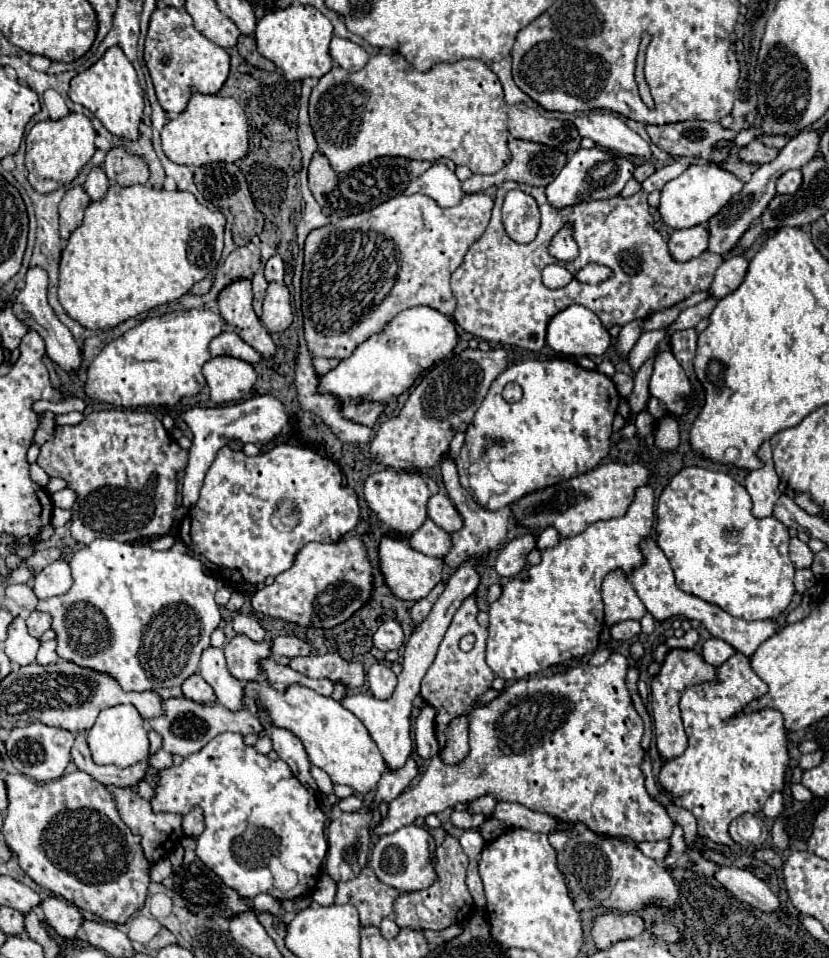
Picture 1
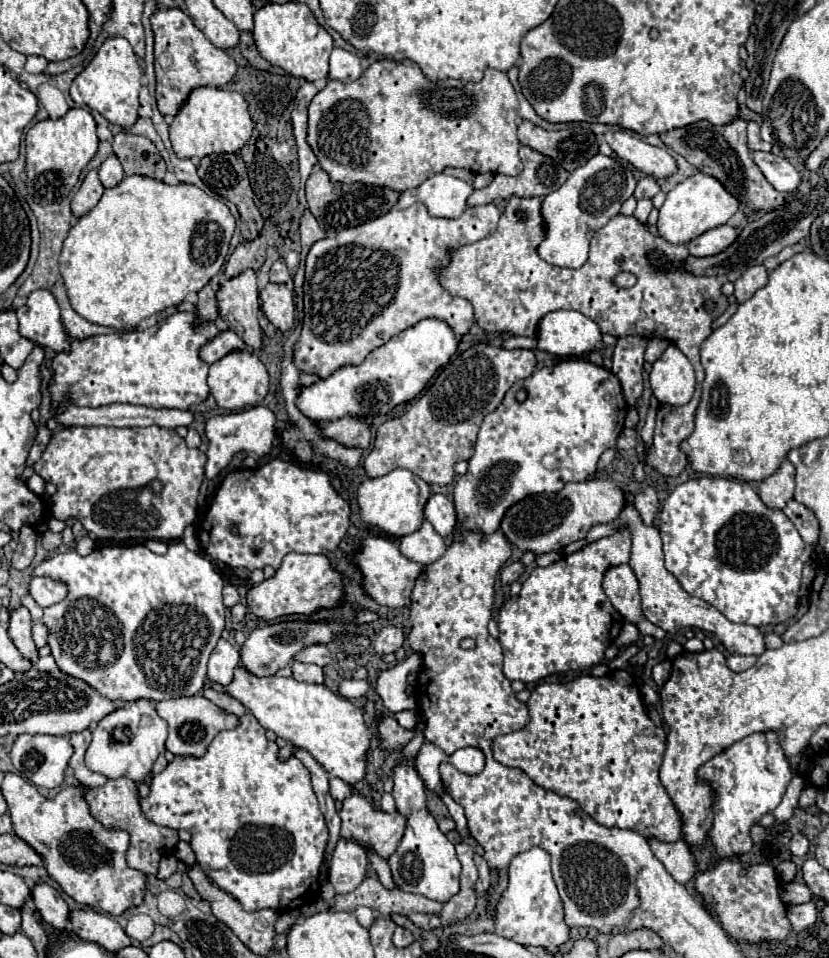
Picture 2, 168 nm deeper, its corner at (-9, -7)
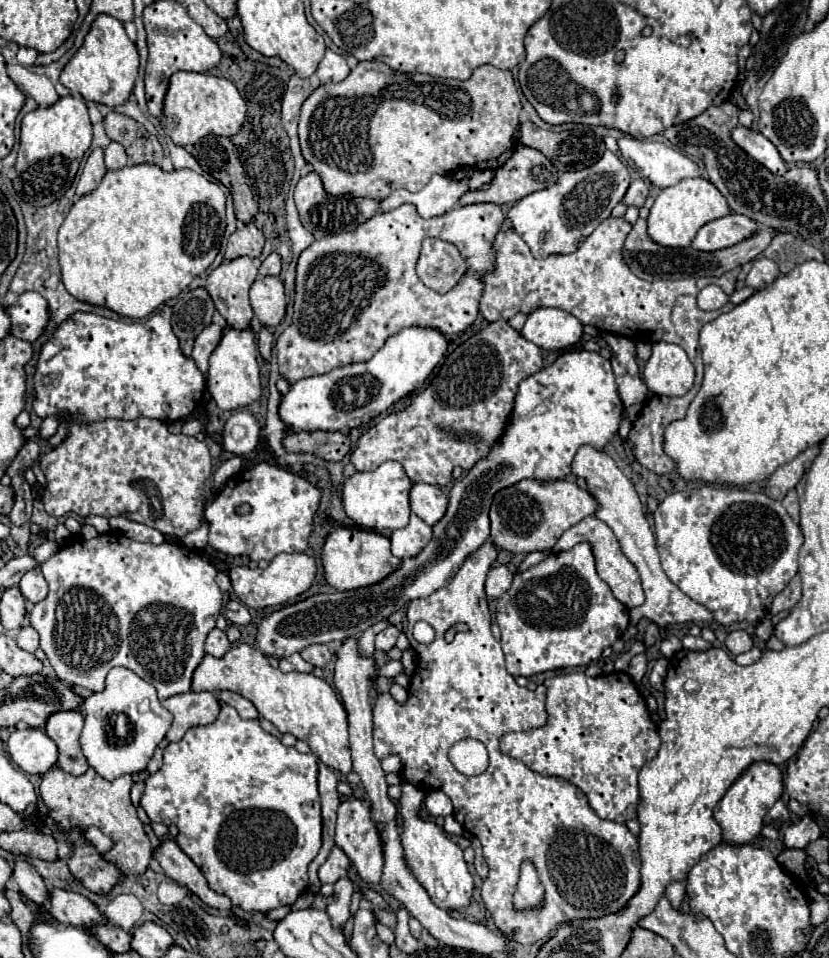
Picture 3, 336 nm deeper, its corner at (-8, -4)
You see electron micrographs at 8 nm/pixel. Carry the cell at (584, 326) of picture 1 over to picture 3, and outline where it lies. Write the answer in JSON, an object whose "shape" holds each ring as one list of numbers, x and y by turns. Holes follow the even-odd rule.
{"shape":[[535,309,521,329,521,335,547,351,573,347,583,337,583,323,563,309]]}

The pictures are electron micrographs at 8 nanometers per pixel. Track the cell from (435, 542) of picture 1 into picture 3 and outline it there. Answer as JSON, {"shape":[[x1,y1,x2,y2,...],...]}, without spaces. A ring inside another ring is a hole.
{"shape":[[411,515,411,521,407,527,393,531,391,553,399,559,417,557,429,541,431,541,431,527,417,515]]}

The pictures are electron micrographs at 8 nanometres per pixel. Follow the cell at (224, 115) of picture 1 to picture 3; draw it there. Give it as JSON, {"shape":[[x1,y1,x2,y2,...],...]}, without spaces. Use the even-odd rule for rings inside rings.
{"shape":[[179,71,171,77,169,91,165,95,165,111,161,117,161,125,175,145,187,147,195,145,197,141,201,141,201,137,207,135,237,135,245,123,245,111,247,105,229,79,213,77,207,73]]}

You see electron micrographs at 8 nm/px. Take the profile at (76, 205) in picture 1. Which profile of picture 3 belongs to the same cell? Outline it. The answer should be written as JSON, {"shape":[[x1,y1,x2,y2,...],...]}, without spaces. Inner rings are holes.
{"shape":[[93,149,85,167,83,167,83,173,79,177,79,183,77,183,77,197,83,197,83,195,89,195,103,179,105,175,105,163,103,163,103,149]]}

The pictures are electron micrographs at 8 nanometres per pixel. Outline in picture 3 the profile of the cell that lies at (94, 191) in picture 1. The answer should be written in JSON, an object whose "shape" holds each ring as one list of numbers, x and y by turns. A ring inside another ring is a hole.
{"shape":[[111,141,109,147,105,149,105,167,109,171,117,171,117,169,123,169,127,163,129,163,129,159,125,155,125,149,119,143]]}

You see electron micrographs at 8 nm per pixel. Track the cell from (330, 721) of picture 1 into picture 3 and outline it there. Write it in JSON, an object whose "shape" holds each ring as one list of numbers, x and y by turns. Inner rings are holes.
{"shape":[[235,645,225,657,215,659,205,655,201,665,193,673,193,691,235,691,249,699,259,715,271,721,281,733,291,733,297,739,309,743,311,751,317,753,321,763,343,775,353,771,351,751,349,751,349,723,347,709,339,701,335,689,313,673,281,673,271,667,267,657,263,657,251,645]]}

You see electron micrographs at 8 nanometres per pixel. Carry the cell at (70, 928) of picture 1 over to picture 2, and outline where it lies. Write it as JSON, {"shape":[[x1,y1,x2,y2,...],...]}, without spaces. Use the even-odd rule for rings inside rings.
{"shape":[[36,884,32,890,32,902,40,916,54,928,66,928,66,912,70,912,64,898,48,884]]}

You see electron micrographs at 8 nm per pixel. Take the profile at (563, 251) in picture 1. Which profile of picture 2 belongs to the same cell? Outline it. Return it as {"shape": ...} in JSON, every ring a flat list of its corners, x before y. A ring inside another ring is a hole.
{"shape":[[604,154,590,158,582,168,576,168,558,190,542,198,540,214,544,220,546,238,538,246,538,256,554,266,580,268,586,262,588,244,594,236,590,232,596,232,608,224,620,212,622,202,632,196,634,188,636,180,628,166]]}

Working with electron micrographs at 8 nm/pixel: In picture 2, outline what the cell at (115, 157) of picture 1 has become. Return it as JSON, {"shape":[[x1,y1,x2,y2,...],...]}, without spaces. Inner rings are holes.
{"shape":[[118,132,112,140,112,148,118,160,122,162,124,174,128,176,144,174,144,176,154,176,156,180,164,178,166,164,158,154,156,146,148,138,128,132]]}

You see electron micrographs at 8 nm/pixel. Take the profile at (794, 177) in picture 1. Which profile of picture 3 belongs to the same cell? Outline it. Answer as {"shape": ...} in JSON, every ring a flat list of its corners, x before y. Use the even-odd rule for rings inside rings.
{"shape":[[739,125,731,131,731,137,745,153,749,153,757,163,765,165,773,175,785,175,787,163,781,161,781,155,777,153,777,149,773,149,773,143,759,131]]}

